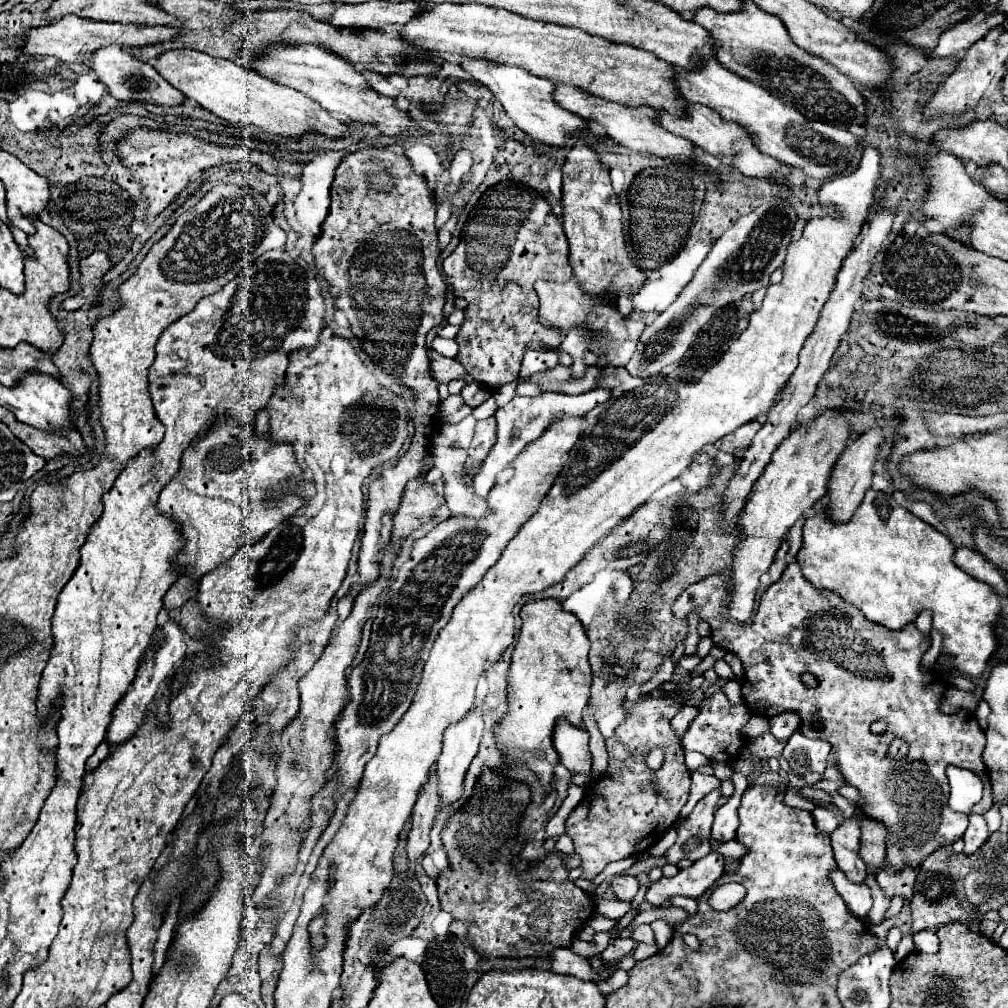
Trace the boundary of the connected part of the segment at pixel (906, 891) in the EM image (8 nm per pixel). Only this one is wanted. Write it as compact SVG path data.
M880 870L876 874L876 882L878 882L878 886L884 890L884 894L888 898L902 896L904 900L910 900L916 874L918 874L918 870L900 870L900 872Z

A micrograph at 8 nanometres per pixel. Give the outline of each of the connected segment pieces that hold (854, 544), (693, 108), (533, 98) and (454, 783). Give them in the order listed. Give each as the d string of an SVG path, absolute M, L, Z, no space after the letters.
M870 488L848 524L830 522L824 510L808 518L804 524L804 544L796 554L796 560L808 582L836 592L840 598L860 608L870 622L882 624L888 630L902 630L914 622L922 610L930 610L934 614L932 626L942 634L942 654L948 656L944 664L936 664L936 670L942 676L958 670L970 678L980 678L998 648L994 628L1000 614L1000 596L988 584L962 572L952 562L954 550L948 536L940 534L906 508L894 504L890 494Z
M688 104L686 118L674 118L672 114L664 112L664 114L660 114L660 122L668 132L694 142L698 148L702 148L704 152L718 158L726 168L734 168L734 172L738 172L738 174L742 174L746 178L764 178L764 180L772 180L772 182L778 182L778 184L786 184L786 176L790 172L788 166L780 164L778 160L774 160L774 158L770 158L766 154L762 154L754 146L752 136L748 134L748 130L744 130L736 122L724 120L716 110L712 110L708 106Z
M480 60L480 66L464 66L464 70L470 72L476 80L480 80L484 86L488 86L490 92L496 96L496 100L500 100L500 104L504 106L506 114L514 120L514 124L522 132L532 136L532 140L536 140L536 142L542 142L542 144L548 144L554 148L564 148L566 138L572 132L588 128L586 118L572 114L556 104L556 100L554 100L556 86L552 82L548 82L546 78L528 74L528 70L494 64L490 60Z
M478 710L468 712L456 726L450 726L446 730L444 748L442 748L440 758L436 760L436 774L438 774L440 798L442 798L440 808L458 802L464 796L464 778L466 778L468 768L470 768L470 762L474 760L474 756L478 752L478 746L480 746L480 740L482 740L482 732L484 732L484 722L482 722L482 716L480 716Z

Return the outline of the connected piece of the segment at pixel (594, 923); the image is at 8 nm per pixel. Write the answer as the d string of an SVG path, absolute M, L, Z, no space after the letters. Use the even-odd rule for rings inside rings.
M595 913L592 916L592 919L590 919L589 925L595 930L596 933L599 933L610 931L615 925L618 924L618 922L620 922L619 919L612 920Z

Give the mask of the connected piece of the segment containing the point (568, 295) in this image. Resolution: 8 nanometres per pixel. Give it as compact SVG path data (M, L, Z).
M570 278L564 284L548 284L548 282L536 282L536 292L540 298L540 324L548 328L556 328L564 334L568 334L572 328L582 328L592 334L590 350L598 357L596 366L624 366L636 351L638 342L631 341L628 337L624 317L618 311L617 306L604 298L592 298L584 294L584 290L578 286L576 278Z

